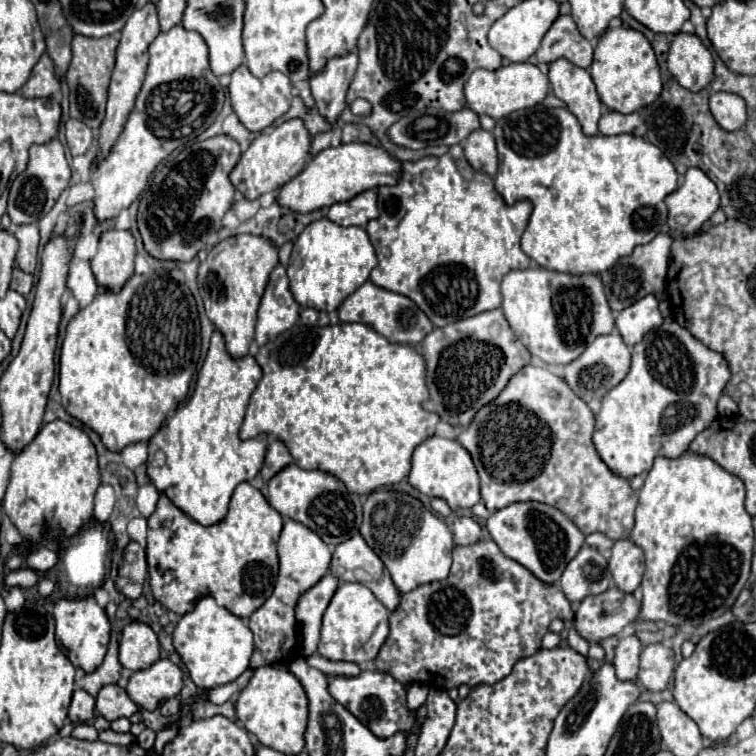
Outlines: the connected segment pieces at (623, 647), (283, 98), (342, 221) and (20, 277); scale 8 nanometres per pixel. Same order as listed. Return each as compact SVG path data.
M625 636L615 648L615 672L619 680L637 680L639 672L639 654L641 654L641 642L637 636Z
M241 64L233 74L231 74L231 84L229 84L229 96L233 110L239 118L239 122L249 130L249 132L261 132L267 126L271 126L279 116L283 116L289 110L291 104L291 80L281 74L281 72L269 72L263 78L257 78L249 72L245 64Z
M365 190L349 202L333 204L327 214L327 218L339 226L361 226L361 228L365 228L367 222L377 216L379 216L379 210L377 210L375 190Z
M17 266L17 268L13 268L11 288L13 288L13 290L17 290L17 292L21 292L23 296L25 296L25 294L29 294L29 292L31 292L31 288L33 288L33 276L31 276L31 274L27 274L27 272L23 272L19 266Z

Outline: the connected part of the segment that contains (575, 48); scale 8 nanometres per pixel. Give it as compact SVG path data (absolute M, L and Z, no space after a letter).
M559 16L545 34L535 56L543 64L565 58L579 68L589 68L593 62L593 44L579 34L571 16Z

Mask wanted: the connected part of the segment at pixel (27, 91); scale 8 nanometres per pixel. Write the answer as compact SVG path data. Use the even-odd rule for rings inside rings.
M43 54L31 72L31 78L21 88L25 98L47 98L61 90L61 78L55 72L55 64L49 54Z

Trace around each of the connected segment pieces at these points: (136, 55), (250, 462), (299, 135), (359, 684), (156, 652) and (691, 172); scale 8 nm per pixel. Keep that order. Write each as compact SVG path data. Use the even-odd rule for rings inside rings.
M147 2L143 8L137 8L131 14L131 18L127 20L127 24L123 26L123 30L121 30L121 42L119 42L119 48L117 48L117 62L115 62L115 70L113 70L111 84L109 84L107 114L105 114L105 120L101 124L101 138L99 138L97 158L105 156L105 152L109 152L109 148L115 144L117 136L121 134L121 128L123 128L129 112L133 110L135 98L141 90L145 70L147 70L147 48L159 32L161 32L161 28L159 28L159 18L157 18L157 8L155 8L153 2ZM113 80L115 80L115 84L113 84Z
M213 332L211 348L199 370L193 396L149 440L149 480L159 494L165 494L179 510L203 526L223 522L233 490L241 482L253 480L261 470L269 436L261 434L245 442L239 440L239 426L259 380L261 368L255 358L245 356L233 360L225 352L223 336Z
M299 118L273 126L261 132L251 142L249 150L241 154L239 162L229 174L229 180L247 200L257 200L261 194L287 184L291 178L295 178L303 170L303 166L309 160L309 144L311 144L311 136Z
M361 672L355 678L329 678L329 692L331 696L343 704L363 726L367 726L377 738L389 738L395 732L409 734L415 722L415 714L407 710L405 702L405 688L389 674L381 672Z
M131 622L123 628L119 642L119 662L127 670L143 670L157 662L161 656L159 640L151 626L143 622Z
M689 168L685 182L665 198L671 230L681 234L697 234L701 226L719 208L719 192L715 184L699 168Z

